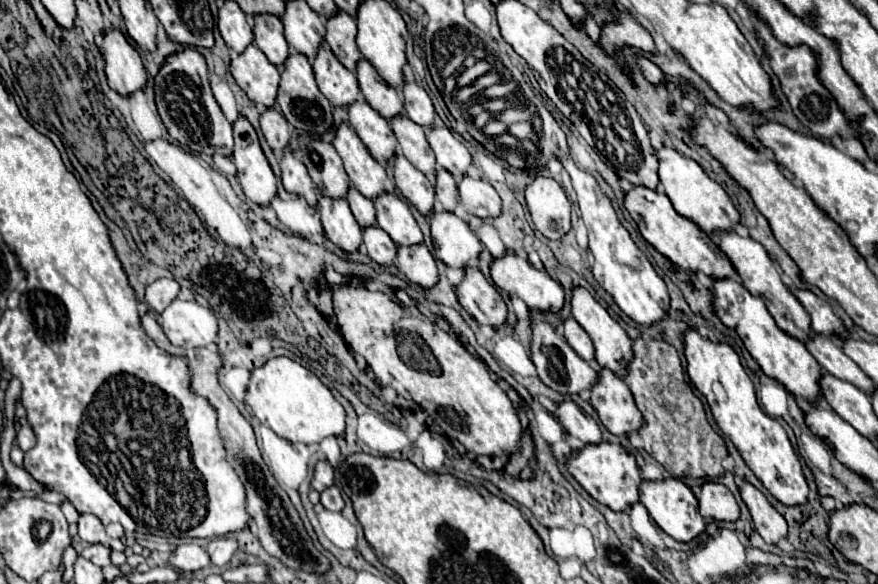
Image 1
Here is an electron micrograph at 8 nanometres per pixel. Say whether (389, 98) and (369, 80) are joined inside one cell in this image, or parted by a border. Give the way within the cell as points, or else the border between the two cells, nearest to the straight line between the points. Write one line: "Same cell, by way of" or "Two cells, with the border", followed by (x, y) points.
Same cell, by way of (387, 103)

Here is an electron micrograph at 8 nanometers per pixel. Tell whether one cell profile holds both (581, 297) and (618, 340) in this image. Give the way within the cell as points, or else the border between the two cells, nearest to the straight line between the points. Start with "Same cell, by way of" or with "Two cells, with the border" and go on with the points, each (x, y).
Same cell, by way of (593, 324)

